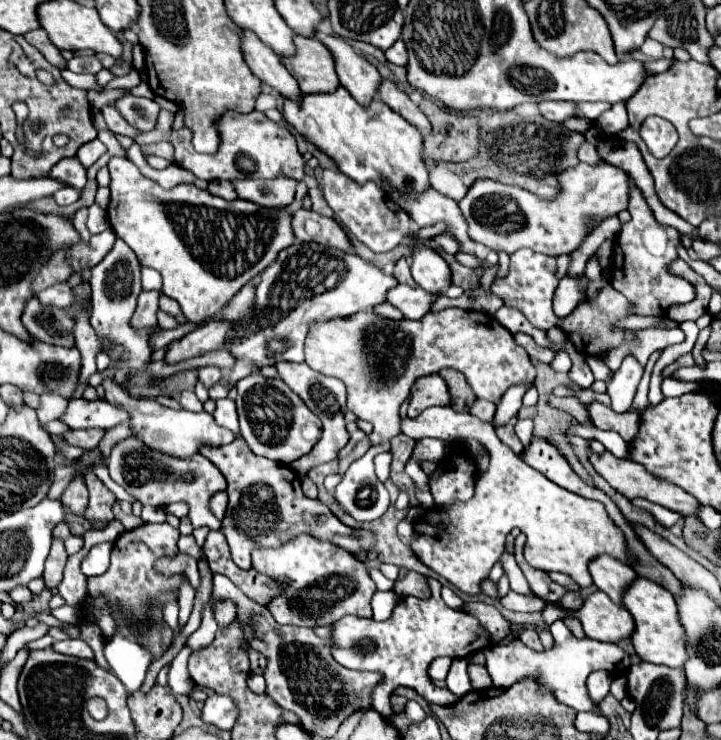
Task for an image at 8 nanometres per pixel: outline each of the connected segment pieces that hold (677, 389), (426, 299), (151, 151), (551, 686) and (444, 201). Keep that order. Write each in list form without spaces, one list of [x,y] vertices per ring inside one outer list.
[[[665,378],[661,384],[664,397],[679,397],[685,393],[698,391],[701,387],[700,382],[672,381],[672,378]]]
[[[397,285],[387,291],[387,303],[397,307],[407,319],[421,319],[429,311],[433,301],[435,295],[423,291],[421,287],[413,289],[413,287]]]
[[[161,141],[157,145],[143,145],[143,155],[159,155],[173,163],[173,145],[167,141]]]
[[[557,619],[551,627],[549,627],[555,645],[549,651],[537,653],[529,647],[525,647],[519,639],[513,639],[513,643],[507,645],[493,645],[489,649],[485,649],[483,653],[487,655],[487,671],[491,675],[491,681],[495,687],[511,687],[513,683],[521,681],[521,679],[533,679],[537,685],[541,685],[543,689],[551,691],[551,695],[563,703],[569,705],[577,711],[595,711],[601,712],[589,697],[587,689],[585,689],[585,679],[589,673],[599,671],[599,669],[607,669],[611,673],[617,673],[619,669],[627,669],[629,667],[629,657],[625,651],[621,651],[617,645],[613,643],[601,643],[601,641],[593,641],[589,637],[585,639],[577,639],[563,623],[563,619]]]
[[[429,189],[423,195],[411,193],[409,197],[401,197],[397,191],[389,191],[389,195],[393,197],[393,201],[403,211],[409,213],[409,217],[419,227],[429,227],[429,225],[445,223],[447,229],[451,231],[451,235],[457,239],[459,251],[475,253],[475,241],[469,239],[465,217],[461,215],[461,209],[459,209],[459,205],[453,199],[441,195],[435,189]]]

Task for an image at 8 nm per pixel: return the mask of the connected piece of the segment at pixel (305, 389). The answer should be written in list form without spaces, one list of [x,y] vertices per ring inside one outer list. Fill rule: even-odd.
[[[277,363],[275,369],[279,371],[279,377],[305,401],[305,405],[321,419],[323,423],[323,437],[321,441],[313,447],[313,451],[305,457],[305,459],[297,459],[293,461],[289,467],[299,475],[307,475],[307,471],[311,467],[329,463],[333,459],[337,459],[337,453],[341,447],[347,445],[349,441],[349,433],[345,429],[345,421],[343,421],[343,411],[345,411],[345,399],[347,399],[347,391],[345,391],[345,383],[341,383],[341,379],[337,377],[327,377],[321,375],[317,371],[313,371],[307,363]]]

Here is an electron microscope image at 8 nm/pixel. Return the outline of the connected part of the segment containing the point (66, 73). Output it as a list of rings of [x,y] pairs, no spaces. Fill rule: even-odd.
[[[61,69],[61,75],[63,75],[63,79],[71,85],[71,87],[77,87],[77,89],[101,89],[101,87],[95,87],[95,79],[93,79],[93,75],[79,75],[79,73],[73,73],[73,71],[69,71],[69,69]]]

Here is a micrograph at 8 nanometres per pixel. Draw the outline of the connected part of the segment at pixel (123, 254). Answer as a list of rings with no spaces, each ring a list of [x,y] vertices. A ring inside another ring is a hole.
[[[117,237],[113,249],[105,255],[105,259],[91,269],[91,279],[89,281],[91,281],[91,291],[93,291],[93,297],[91,297],[91,303],[93,303],[93,307],[91,307],[91,325],[93,325],[93,329],[99,333],[99,337],[105,343],[123,345],[127,349],[127,353],[129,353],[129,359],[127,359],[129,371],[131,373],[135,369],[139,371],[135,381],[129,383],[129,393],[135,395],[135,397],[157,397],[157,395],[161,395],[161,391],[149,387],[149,381],[153,377],[143,373],[145,365],[149,361],[149,355],[151,355],[147,335],[155,327],[147,327],[147,329],[137,331],[137,329],[131,329],[131,325],[129,325],[129,319],[131,319],[131,315],[135,311],[137,297],[141,293],[141,263],[139,263],[137,255],[133,253],[133,249],[127,247],[127,243],[123,239]]]

